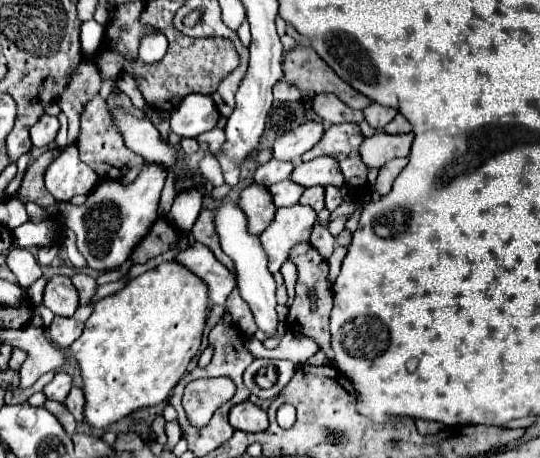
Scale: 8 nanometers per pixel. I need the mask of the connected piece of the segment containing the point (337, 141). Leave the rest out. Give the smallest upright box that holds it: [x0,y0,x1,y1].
[303,124,367,196]

